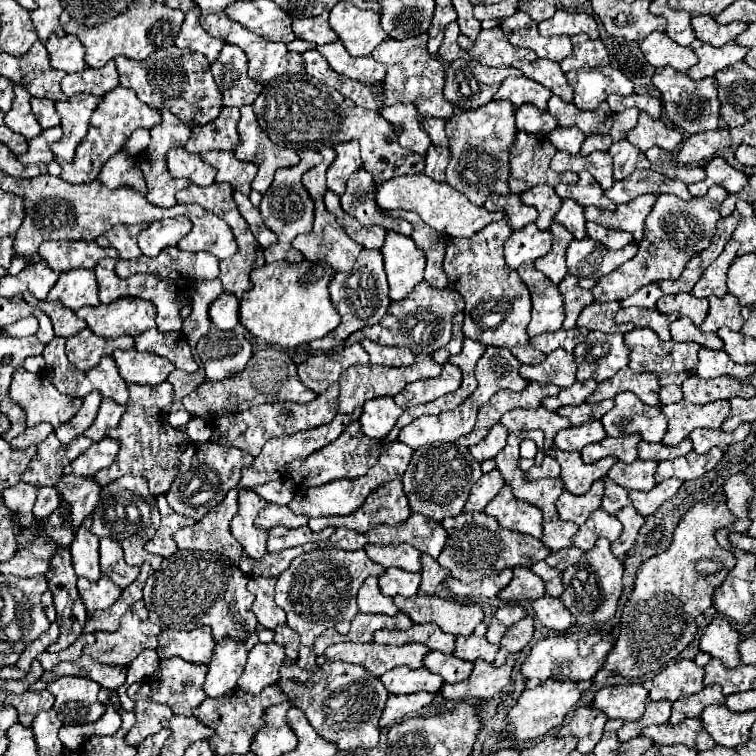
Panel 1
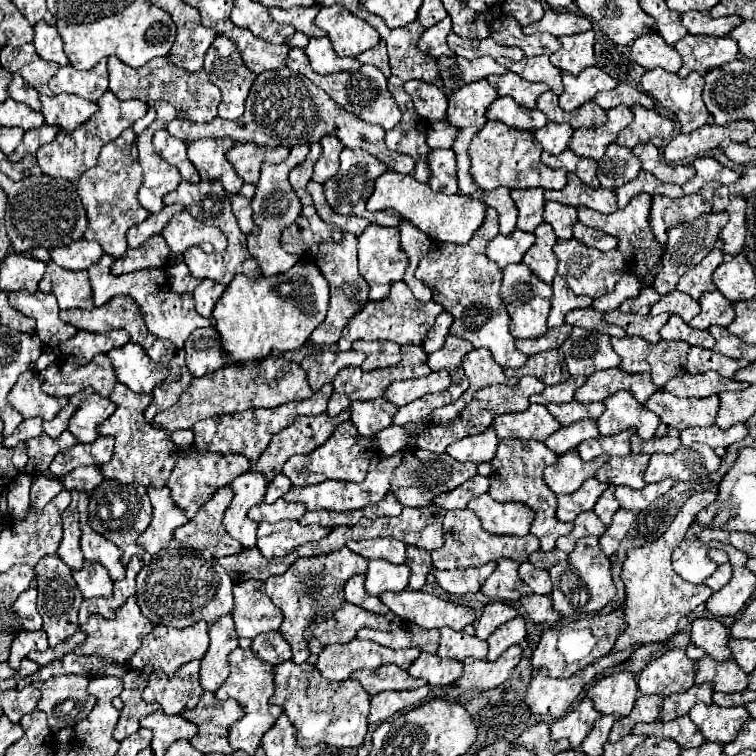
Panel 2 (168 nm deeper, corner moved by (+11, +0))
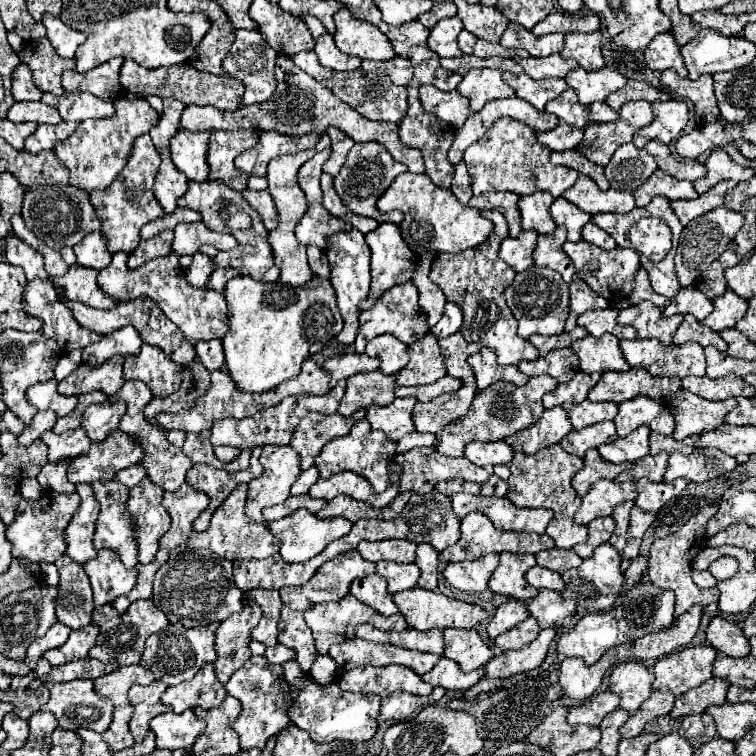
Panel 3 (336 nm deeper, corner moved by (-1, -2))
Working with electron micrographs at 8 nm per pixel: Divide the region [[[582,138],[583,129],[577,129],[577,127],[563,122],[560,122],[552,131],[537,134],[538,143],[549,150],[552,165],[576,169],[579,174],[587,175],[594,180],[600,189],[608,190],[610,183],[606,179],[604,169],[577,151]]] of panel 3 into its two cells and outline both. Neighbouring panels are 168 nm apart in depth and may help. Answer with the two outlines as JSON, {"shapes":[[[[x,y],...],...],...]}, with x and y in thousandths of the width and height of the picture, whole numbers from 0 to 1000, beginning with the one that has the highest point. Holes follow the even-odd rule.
{"shapes":[[[[741,161],[730,173],[710,177],[710,187],[726,201],[763,197],[771,183],[771,171],[763,171],[750,163]]],[[[763,197],[726,201],[726,210],[730,218],[754,221],[766,226],[769,231],[776,231],[776,234],[780,234],[791,243],[794,250],[804,251],[807,249],[799,224],[794,218],[788,218],[788,216],[778,212]]]]}

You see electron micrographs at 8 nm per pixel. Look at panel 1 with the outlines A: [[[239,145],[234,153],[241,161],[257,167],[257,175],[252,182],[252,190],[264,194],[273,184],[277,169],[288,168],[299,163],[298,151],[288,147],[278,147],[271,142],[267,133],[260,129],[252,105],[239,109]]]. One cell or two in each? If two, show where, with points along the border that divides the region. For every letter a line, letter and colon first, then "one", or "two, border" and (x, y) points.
A: one

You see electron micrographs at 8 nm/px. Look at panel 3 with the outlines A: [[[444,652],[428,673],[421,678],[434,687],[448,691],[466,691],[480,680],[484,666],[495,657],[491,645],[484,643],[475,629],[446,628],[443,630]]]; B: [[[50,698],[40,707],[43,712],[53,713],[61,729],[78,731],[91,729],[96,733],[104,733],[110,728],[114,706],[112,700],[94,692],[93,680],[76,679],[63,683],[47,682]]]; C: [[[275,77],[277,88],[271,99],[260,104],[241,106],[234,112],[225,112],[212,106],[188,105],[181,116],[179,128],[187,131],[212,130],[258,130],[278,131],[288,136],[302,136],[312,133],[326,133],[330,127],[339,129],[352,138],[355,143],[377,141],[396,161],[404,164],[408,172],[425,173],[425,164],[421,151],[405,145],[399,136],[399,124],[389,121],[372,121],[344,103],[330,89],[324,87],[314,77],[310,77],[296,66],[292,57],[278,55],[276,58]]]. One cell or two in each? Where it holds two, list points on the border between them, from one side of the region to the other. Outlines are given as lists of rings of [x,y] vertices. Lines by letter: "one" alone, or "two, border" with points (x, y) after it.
A: two, border (443, 656), (453, 660), (464, 671), (478, 670), (480, 672)
B: one
C: one

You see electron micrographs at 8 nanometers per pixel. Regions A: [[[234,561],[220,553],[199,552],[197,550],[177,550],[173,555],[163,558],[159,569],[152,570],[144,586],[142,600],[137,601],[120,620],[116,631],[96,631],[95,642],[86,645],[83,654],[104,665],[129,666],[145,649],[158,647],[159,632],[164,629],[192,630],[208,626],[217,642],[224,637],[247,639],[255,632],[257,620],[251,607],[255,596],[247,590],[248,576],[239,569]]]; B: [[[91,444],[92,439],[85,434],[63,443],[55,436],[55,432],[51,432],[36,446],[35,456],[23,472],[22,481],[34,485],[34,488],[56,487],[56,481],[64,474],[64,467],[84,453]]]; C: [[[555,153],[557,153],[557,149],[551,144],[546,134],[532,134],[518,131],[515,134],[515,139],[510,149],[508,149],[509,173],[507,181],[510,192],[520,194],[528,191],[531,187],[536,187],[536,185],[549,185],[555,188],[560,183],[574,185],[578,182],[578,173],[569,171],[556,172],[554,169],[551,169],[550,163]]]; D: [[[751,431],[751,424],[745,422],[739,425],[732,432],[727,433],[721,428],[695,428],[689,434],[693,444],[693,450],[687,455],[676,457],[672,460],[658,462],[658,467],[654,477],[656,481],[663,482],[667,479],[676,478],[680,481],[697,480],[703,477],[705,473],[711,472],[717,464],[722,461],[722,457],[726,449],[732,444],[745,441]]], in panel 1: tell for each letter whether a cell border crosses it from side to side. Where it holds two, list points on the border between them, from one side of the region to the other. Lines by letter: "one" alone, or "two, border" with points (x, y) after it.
A: two, border (143, 599), (148, 617), (162, 629)
B: one
C: one
D: two, border (693, 450), (702, 453), (717, 446), (723, 452)

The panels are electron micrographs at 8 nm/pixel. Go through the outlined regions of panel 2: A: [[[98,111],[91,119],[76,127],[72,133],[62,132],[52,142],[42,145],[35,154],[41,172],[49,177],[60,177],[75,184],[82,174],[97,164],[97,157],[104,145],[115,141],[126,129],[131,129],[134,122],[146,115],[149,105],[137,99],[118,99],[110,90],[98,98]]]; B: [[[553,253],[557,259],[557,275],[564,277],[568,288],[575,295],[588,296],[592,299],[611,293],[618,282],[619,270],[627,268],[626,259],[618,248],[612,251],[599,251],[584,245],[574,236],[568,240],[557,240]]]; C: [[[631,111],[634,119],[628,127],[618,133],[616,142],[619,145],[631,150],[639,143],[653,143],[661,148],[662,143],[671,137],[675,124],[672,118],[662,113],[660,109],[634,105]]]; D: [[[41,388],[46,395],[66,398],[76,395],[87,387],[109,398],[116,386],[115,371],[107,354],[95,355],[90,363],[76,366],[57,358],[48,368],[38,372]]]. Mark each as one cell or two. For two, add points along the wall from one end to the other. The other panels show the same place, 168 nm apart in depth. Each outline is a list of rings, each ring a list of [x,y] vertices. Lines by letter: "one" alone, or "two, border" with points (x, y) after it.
A: one
B: one
C: one
D: one

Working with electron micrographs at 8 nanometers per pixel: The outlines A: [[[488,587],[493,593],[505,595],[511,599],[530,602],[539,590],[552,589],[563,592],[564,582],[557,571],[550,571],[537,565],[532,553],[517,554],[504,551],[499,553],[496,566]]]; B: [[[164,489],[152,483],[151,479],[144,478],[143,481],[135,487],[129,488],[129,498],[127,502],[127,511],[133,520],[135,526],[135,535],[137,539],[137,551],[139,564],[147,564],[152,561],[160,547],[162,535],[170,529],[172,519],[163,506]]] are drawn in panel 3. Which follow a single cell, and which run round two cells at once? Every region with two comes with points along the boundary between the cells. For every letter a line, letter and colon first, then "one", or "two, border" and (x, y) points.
A: two, border (536, 565), (534, 564), (525, 573), (524, 577), (538, 590)
B: one

